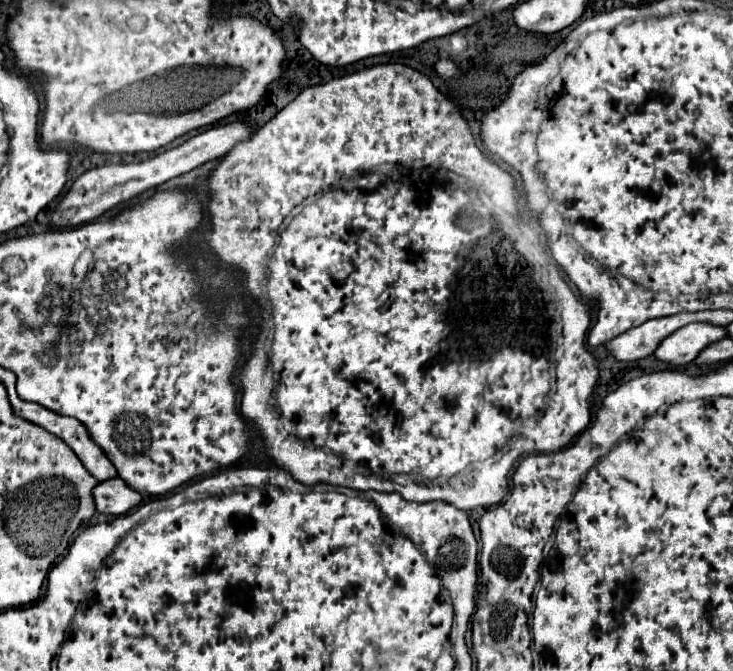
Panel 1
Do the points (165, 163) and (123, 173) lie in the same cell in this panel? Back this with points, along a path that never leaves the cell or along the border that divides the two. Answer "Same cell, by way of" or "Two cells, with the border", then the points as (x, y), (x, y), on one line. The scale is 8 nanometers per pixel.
Same cell, by way of (144, 171)

